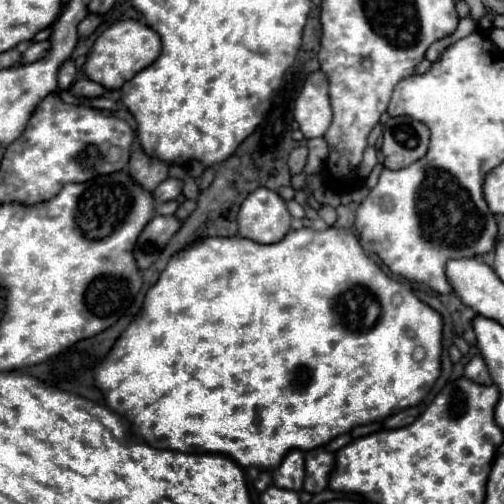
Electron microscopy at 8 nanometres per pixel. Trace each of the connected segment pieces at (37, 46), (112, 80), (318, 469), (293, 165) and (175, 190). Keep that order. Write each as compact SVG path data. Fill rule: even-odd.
M45 40L45 42L35 42L25 54L23 54L23 58L21 58L21 62L23 64L31 64L31 62L35 62L35 60L39 60L39 58L43 58L45 54L47 54L47 50L51 48L51 40Z
M119 20L97 36L87 62L83 64L83 72L93 82L99 82L105 90L119 90L123 82L131 80L139 70L151 66L151 62L157 60L159 50L161 38L155 34L155 30L139 20Z
M315 448L305 452L305 484L303 488L311 494L321 492L327 488L329 474L333 470L335 454L327 452L325 448Z
M305 146L293 148L291 154L289 154L289 162L287 162L291 176L299 174L299 172L305 168L305 162L307 162L307 148L305 148Z
M167 178L165 182L161 182L155 190L153 190L153 196L155 200L161 204L161 202L169 202L169 200L175 200L183 190L183 182L179 178Z

